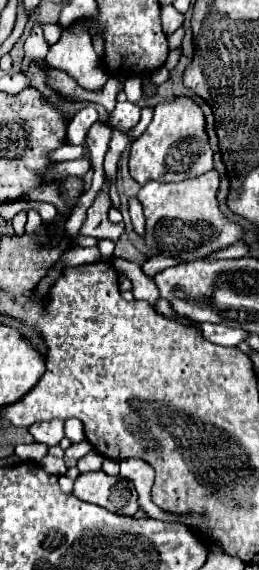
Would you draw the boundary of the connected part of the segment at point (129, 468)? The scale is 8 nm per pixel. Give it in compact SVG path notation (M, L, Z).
M124 459L124 461L120 461L120 475L134 483L140 509L148 517L168 521L168 523L176 523L180 519L178 515L170 515L152 503L151 489L154 484L155 472L150 469L150 465L146 465L140 459Z

